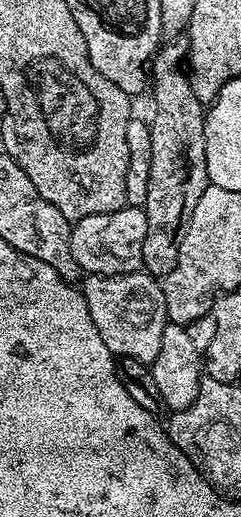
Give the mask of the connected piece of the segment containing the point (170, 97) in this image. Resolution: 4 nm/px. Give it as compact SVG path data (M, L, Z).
M182 32L174 34L158 49L151 59L151 90L153 86L153 118L148 119L151 132L151 170L147 184L147 200L144 212L147 216L147 236L143 236L142 267L154 276L164 276L175 268L179 260L179 244L185 229L189 227L191 216L195 212L195 204L199 204L199 196L210 186L207 172L207 156L205 155L205 116L206 107L191 92L187 59L189 57L189 36Z

